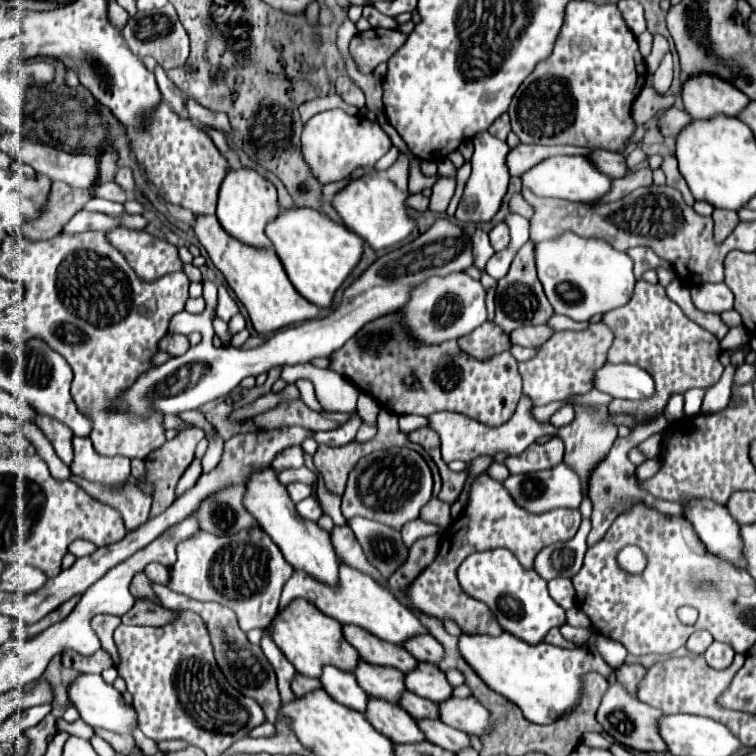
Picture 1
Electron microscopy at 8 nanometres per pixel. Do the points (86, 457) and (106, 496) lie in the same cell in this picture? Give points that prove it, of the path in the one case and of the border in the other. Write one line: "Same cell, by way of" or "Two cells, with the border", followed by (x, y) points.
Two cells, with the border (73, 474), (86, 479), (86, 481), (104, 485), (110, 491), (120, 491), (122, 486), (129, 482)

